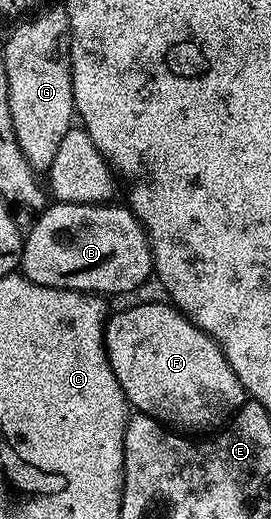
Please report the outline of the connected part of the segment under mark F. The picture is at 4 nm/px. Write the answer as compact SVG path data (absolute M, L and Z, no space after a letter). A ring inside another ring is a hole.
M140 302L137 306L128 306L125 310L120 310L111 315L104 324L104 347L108 353L110 360L110 368L114 372L114 376L118 376L118 384L122 384L124 395L128 397L128 405L133 411L149 414L152 418L157 418L163 426L171 428L176 432L192 432L188 430L208 430L204 432L212 432L217 428L223 427L225 423L231 419L233 414L237 414L246 401L246 395L242 388L242 380L238 380L238 376L234 376L234 368L230 368L230 364L226 360L226 356L222 352L222 348L218 348L218 344L206 332L202 332L197 328L191 320L184 315L175 306L164 302Z

